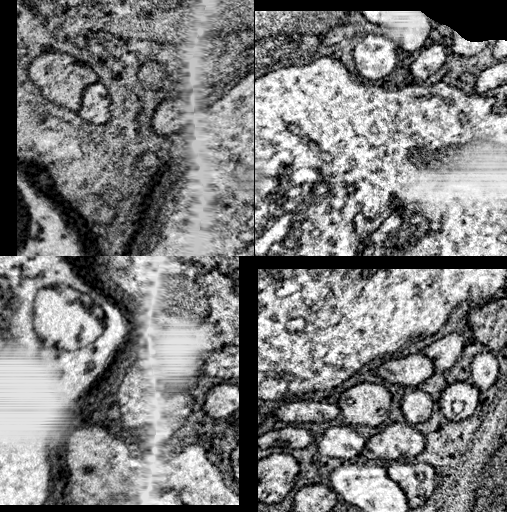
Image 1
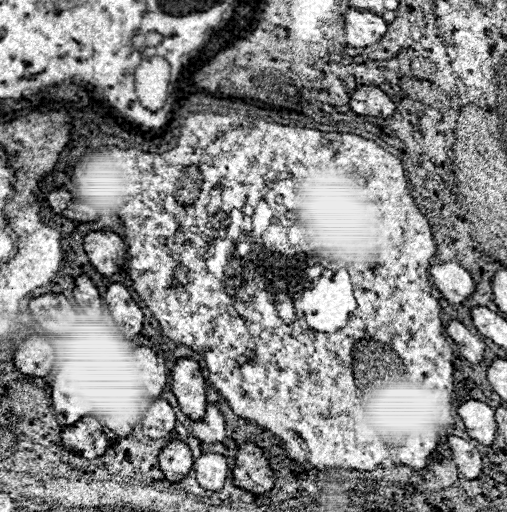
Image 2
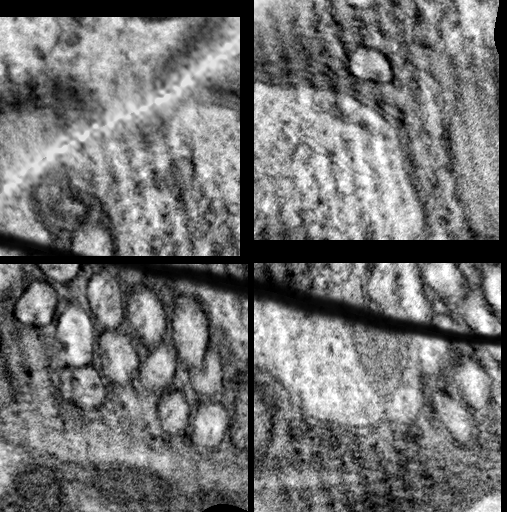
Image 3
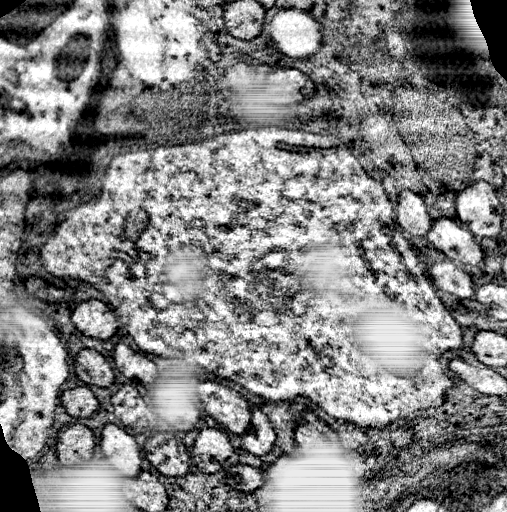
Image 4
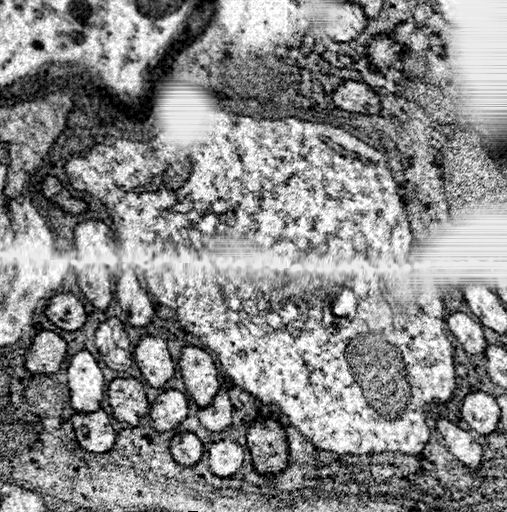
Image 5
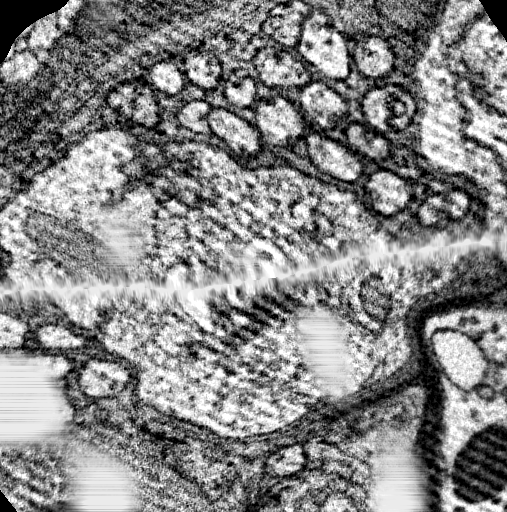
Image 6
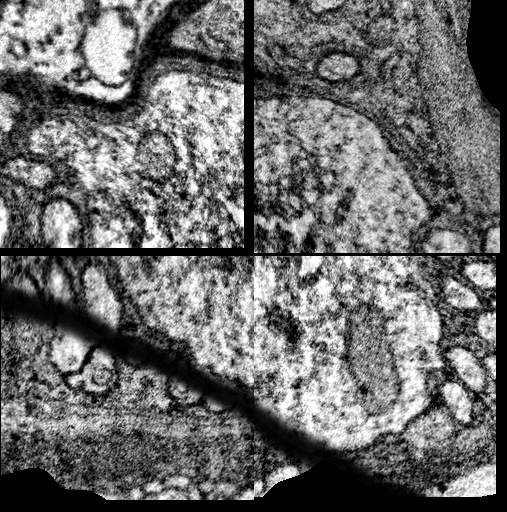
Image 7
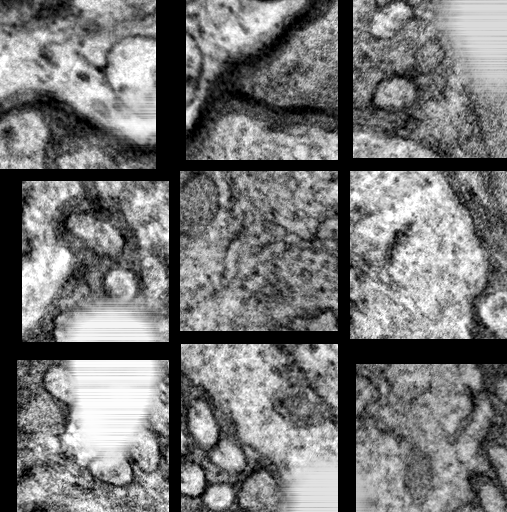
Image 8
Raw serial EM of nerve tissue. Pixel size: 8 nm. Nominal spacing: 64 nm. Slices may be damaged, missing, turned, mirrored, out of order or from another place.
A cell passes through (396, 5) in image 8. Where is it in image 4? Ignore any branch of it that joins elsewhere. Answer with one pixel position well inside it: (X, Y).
(245, 18)

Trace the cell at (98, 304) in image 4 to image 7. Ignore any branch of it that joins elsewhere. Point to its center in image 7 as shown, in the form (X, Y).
(60, 224)

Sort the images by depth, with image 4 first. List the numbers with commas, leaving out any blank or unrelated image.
4, 5, 3, 2, 6, 7, 1, 8

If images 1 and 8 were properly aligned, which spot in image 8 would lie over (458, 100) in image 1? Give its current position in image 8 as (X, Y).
(470, 429)

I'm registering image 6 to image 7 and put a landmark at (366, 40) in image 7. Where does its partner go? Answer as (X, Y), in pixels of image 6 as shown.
(273, 496)

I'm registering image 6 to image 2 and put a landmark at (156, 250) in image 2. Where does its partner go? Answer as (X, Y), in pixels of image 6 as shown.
(351, 240)

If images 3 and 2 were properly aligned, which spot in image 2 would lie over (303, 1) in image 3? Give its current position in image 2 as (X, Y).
(301, 41)

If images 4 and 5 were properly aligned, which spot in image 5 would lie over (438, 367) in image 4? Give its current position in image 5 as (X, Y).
(416, 408)

